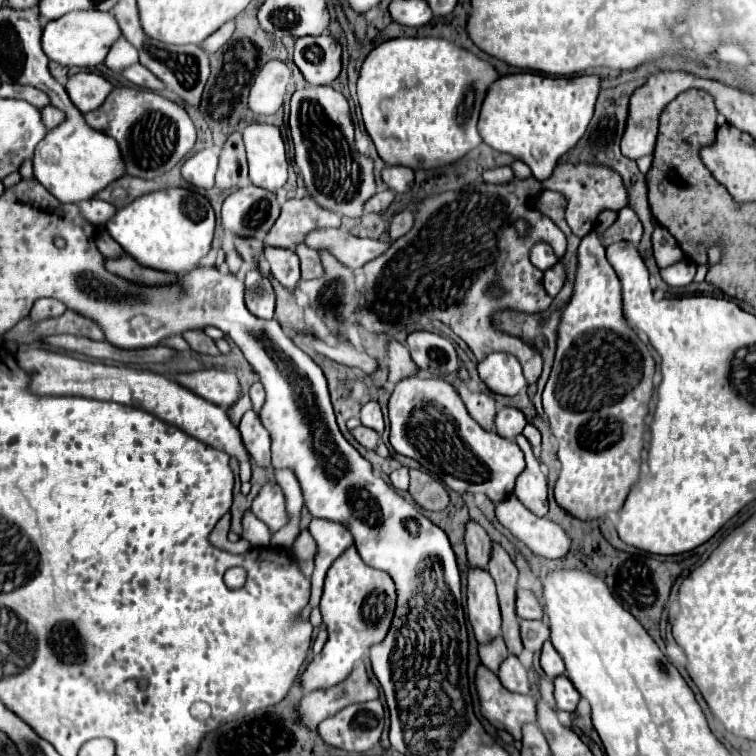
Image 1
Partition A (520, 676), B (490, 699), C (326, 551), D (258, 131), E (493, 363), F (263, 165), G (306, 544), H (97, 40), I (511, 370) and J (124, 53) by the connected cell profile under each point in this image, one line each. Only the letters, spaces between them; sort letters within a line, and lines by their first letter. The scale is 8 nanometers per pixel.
A
B
C
D F
E I
G
H
J

